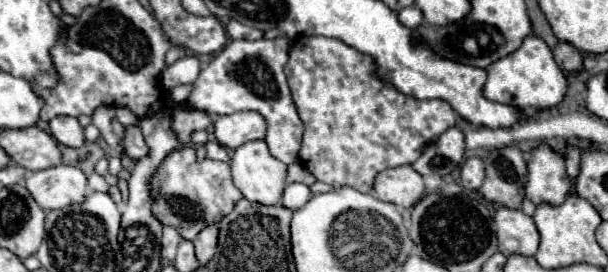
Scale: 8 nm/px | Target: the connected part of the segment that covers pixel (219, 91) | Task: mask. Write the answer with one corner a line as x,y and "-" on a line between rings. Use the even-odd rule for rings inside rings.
279,36
275,40
231,40
221,52
217,52
207,68
201,70
191,92
189,106
207,110
209,114
233,114
243,110
259,112
267,122
267,148
283,164
297,162
297,152
303,136
303,122
297,116
295,104
289,94
283,66
289,54
289,38

